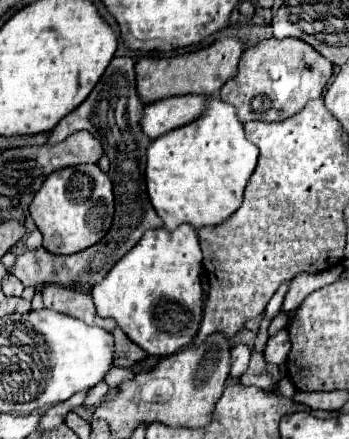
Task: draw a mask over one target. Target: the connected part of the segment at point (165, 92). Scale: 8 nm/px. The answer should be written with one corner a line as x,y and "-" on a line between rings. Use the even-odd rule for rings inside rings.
224,36
214,44
188,54
178,54
172,58
150,58
142,56
136,62
136,84
142,104
150,104
150,100
180,96
180,94
204,94
216,96
220,88
238,72
238,62
242,56
242,40
238,36

